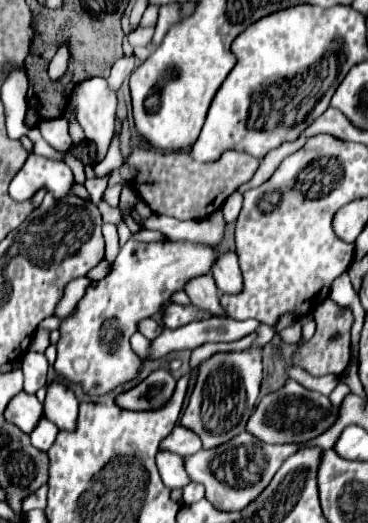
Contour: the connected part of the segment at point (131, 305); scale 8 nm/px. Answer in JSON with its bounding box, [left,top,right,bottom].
[55,241,217,397]

